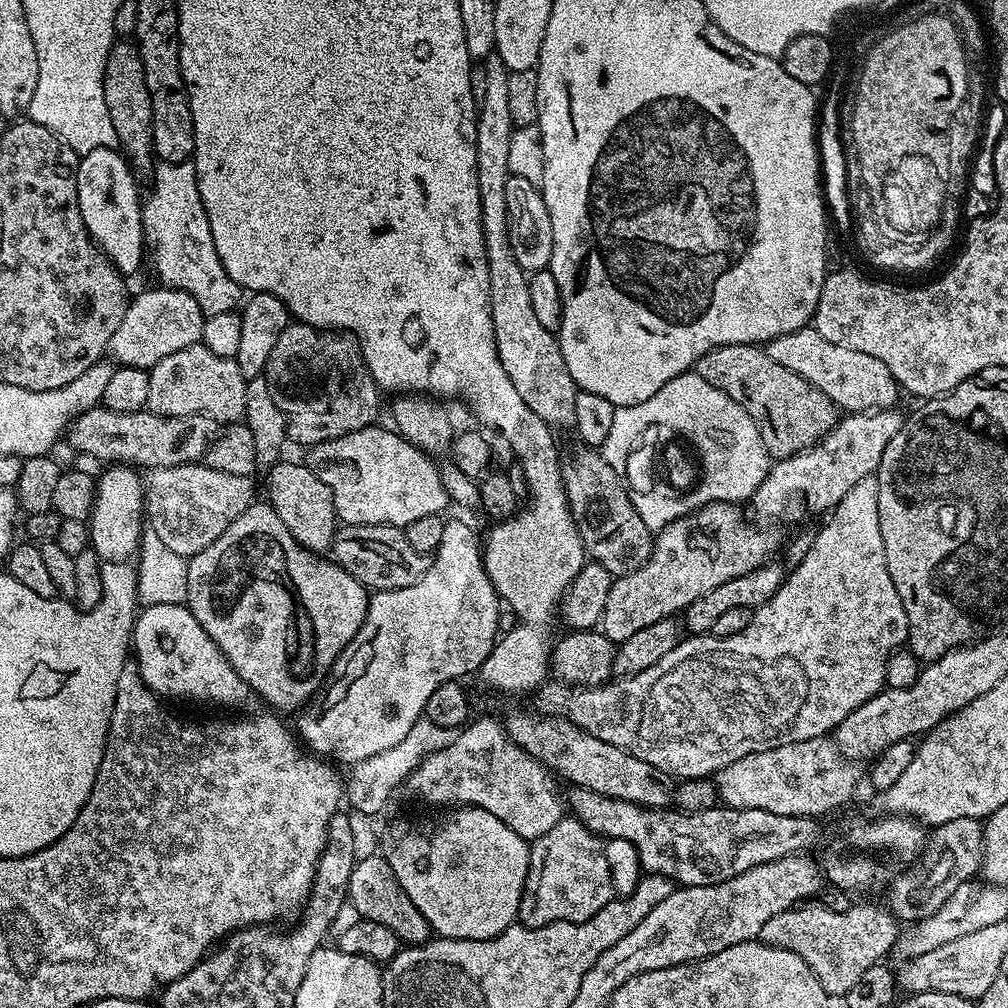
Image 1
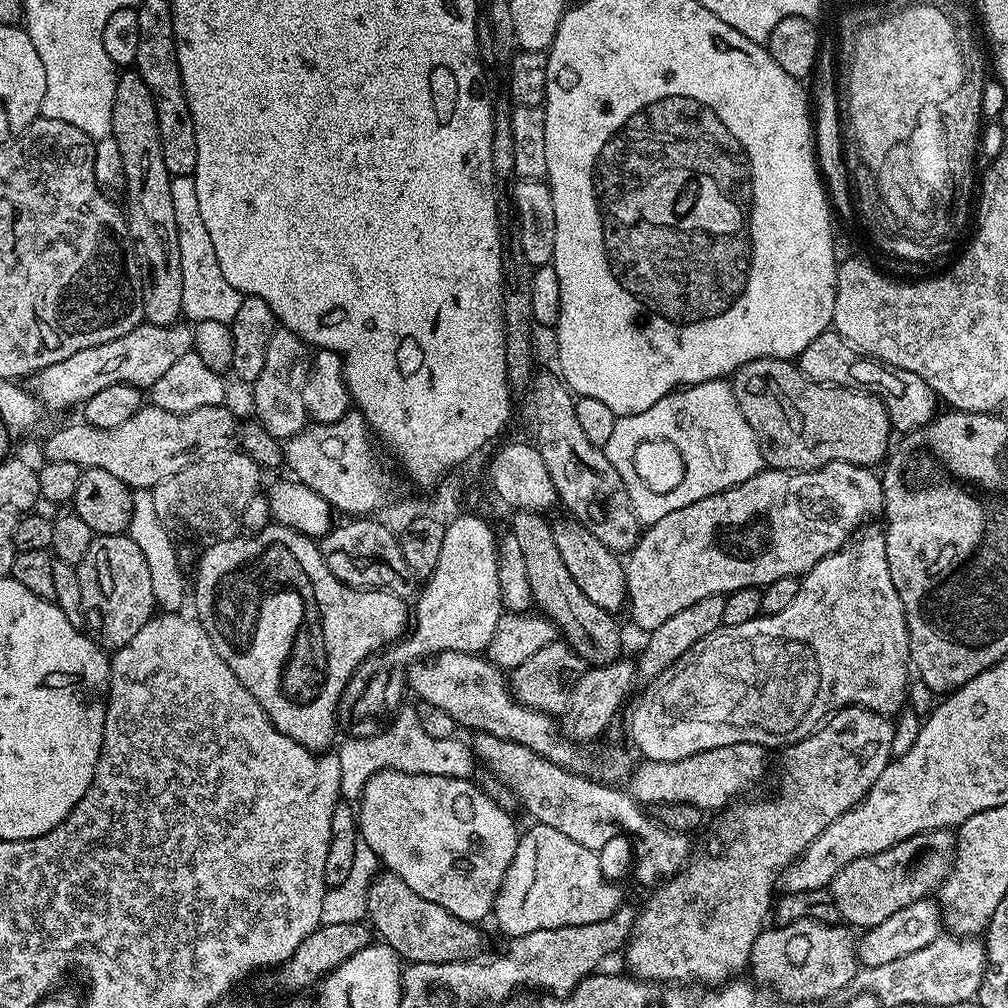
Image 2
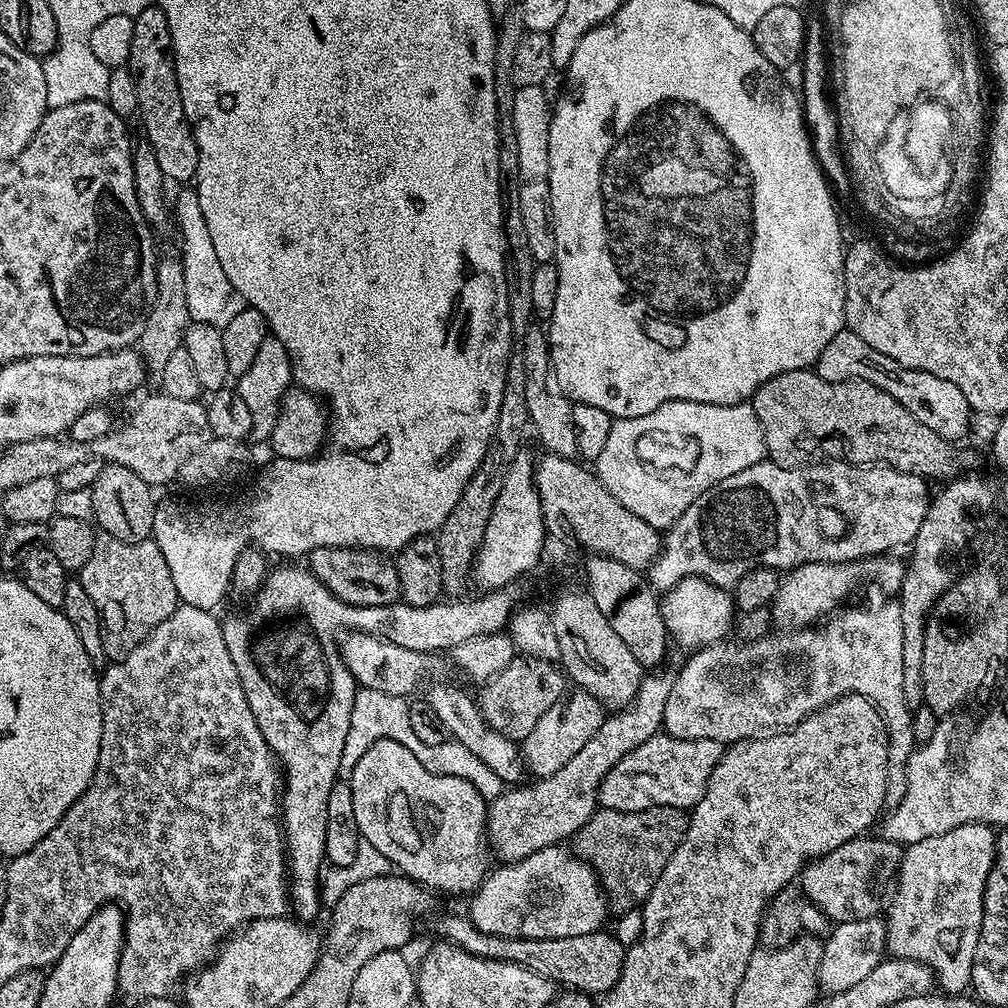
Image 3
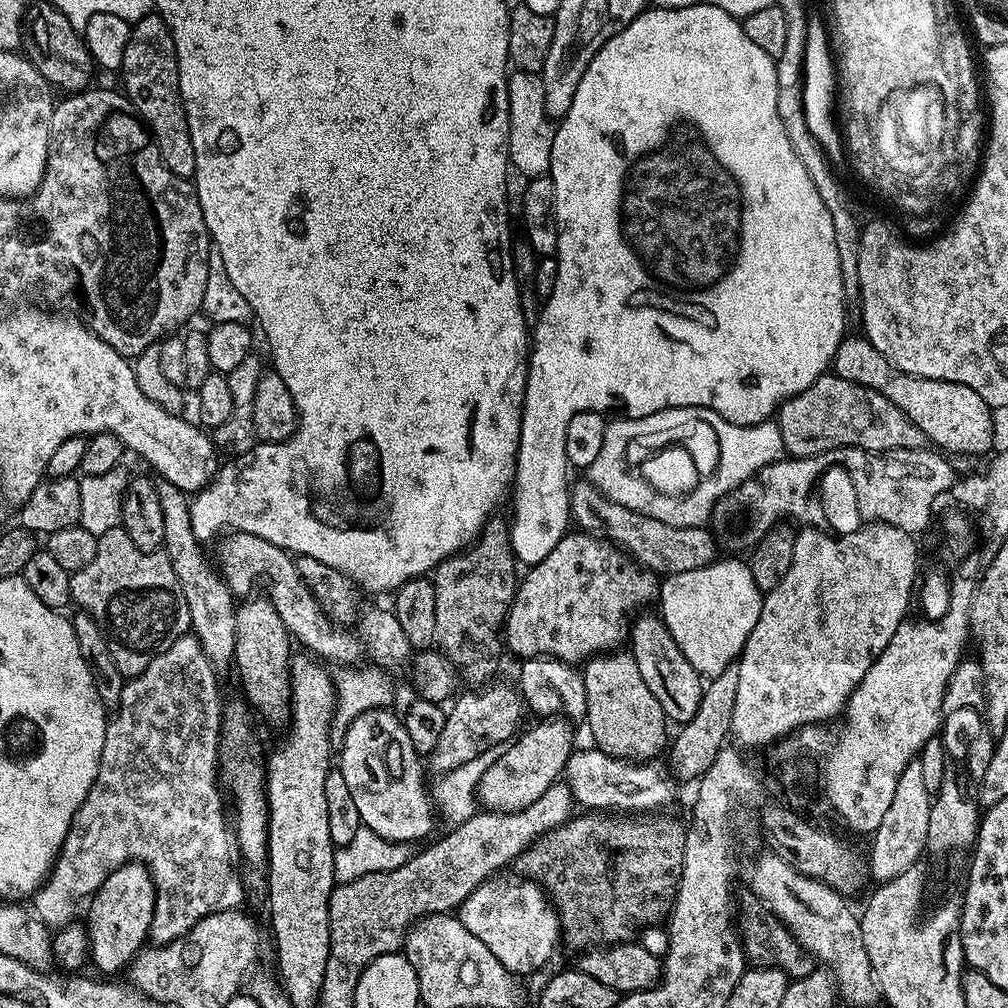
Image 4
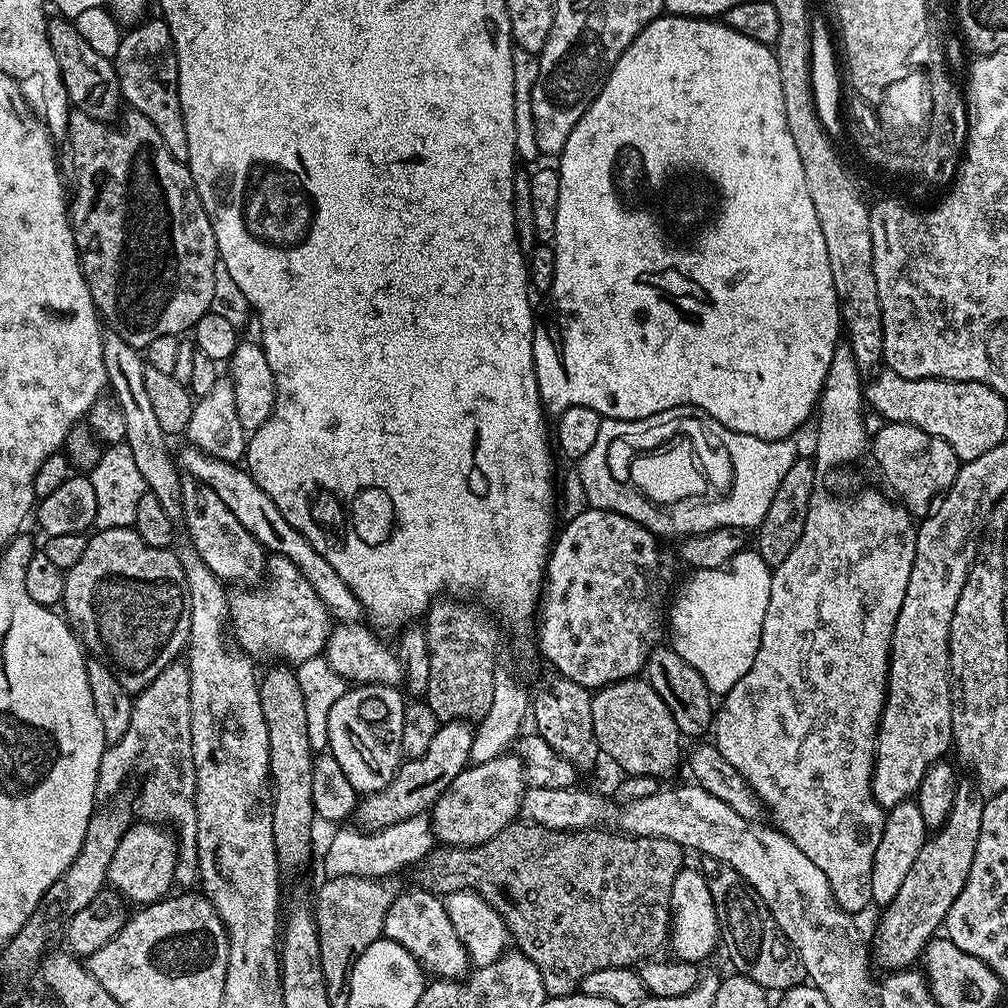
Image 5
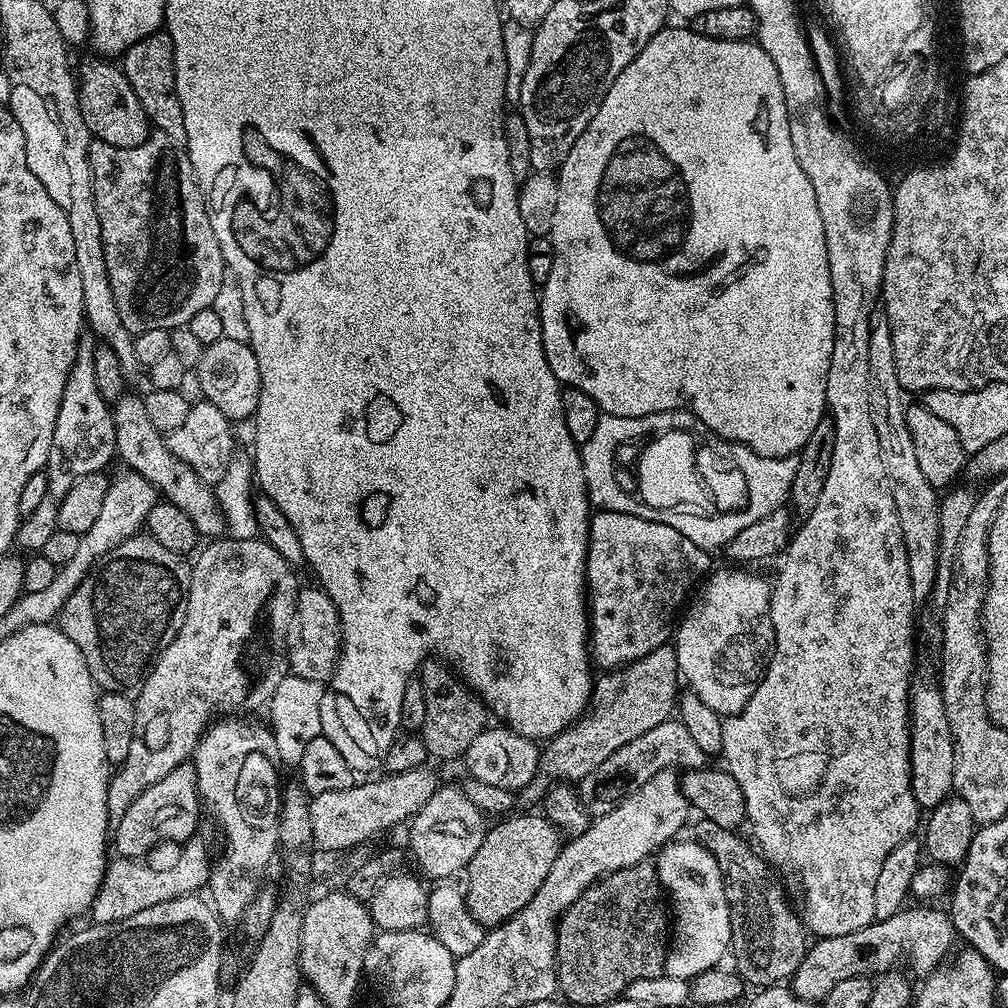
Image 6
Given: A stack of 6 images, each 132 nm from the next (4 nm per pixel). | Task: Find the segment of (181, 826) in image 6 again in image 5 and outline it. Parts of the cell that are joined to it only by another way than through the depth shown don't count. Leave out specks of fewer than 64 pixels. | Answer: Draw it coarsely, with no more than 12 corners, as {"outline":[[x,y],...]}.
{"outline":[[133,823],[110,862],[108,884],[132,906],[173,891],[178,840]]}

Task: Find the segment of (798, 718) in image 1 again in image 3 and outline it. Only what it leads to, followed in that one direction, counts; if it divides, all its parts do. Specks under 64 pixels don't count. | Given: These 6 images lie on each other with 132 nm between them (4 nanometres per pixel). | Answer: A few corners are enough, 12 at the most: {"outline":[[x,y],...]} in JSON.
{"outline":[[895,599],[693,651],[663,731],[786,732],[840,696],[888,731],[887,803],[918,741]]}

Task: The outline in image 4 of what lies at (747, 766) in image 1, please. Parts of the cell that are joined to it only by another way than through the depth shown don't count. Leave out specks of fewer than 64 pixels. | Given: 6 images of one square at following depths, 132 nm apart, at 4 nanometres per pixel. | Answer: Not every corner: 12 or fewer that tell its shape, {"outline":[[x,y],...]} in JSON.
{"outline":[[573,751],[566,769],[584,810],[656,810],[673,777],[656,762]]}

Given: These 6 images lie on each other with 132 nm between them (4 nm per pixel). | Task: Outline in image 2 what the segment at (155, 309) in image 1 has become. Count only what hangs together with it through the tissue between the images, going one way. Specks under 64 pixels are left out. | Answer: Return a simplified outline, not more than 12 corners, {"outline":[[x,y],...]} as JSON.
{"outline":[[145,322],[27,377],[45,409],[114,382],[148,390],[190,351],[187,323]]}

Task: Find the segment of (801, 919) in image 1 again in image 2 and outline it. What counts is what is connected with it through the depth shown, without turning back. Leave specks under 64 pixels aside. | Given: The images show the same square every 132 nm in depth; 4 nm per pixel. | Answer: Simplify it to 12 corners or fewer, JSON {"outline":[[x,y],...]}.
{"outline":[[840,922],[765,927],[751,979],[784,1000],[824,1000],[858,971]]}

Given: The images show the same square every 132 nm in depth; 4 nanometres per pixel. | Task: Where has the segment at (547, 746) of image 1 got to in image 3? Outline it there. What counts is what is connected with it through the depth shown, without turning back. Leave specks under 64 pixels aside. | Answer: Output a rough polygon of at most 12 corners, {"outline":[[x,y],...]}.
{"outline":[[349,631],[340,656],[361,689],[418,691],[429,653]]}

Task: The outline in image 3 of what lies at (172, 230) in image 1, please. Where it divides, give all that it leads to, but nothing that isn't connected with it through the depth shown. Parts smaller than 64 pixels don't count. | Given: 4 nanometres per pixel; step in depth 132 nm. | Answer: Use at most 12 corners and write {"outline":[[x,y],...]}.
{"outline":[[195,187],[174,200],[192,322],[224,329],[245,302],[226,278]]}

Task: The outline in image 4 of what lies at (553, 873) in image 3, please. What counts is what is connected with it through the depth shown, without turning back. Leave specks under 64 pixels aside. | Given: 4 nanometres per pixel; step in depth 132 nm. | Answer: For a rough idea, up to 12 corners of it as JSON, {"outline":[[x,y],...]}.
{"outline":[[497,874],[461,902],[462,926],[523,978],[562,940],[534,880]]}

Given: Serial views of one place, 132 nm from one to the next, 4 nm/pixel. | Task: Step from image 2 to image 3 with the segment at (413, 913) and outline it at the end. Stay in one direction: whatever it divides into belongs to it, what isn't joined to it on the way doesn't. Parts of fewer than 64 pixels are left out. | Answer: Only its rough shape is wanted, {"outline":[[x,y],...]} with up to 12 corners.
{"outline":[[467,915],[446,917],[447,943],[517,964],[557,986],[603,994],[626,951],[608,930],[506,938]]}

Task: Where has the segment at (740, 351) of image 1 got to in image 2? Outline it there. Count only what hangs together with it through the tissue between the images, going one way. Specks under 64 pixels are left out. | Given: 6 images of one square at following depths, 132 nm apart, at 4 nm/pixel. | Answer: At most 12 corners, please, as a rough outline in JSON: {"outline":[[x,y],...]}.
{"outline":[[792,360],[730,383],[769,468],[876,466],[894,429],[879,396]]}

